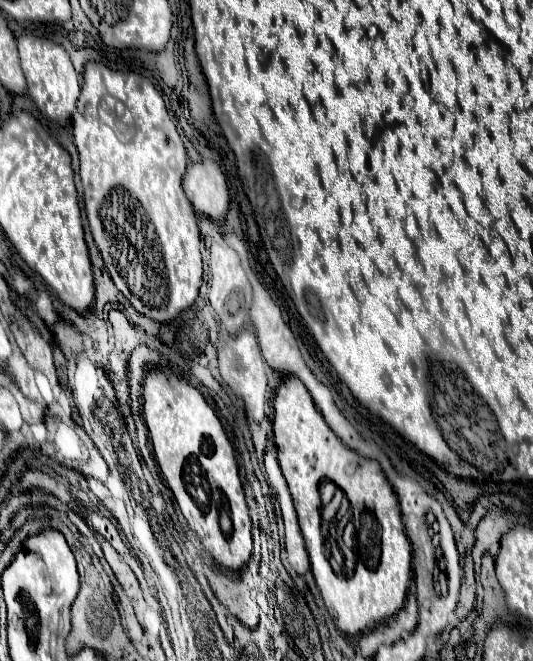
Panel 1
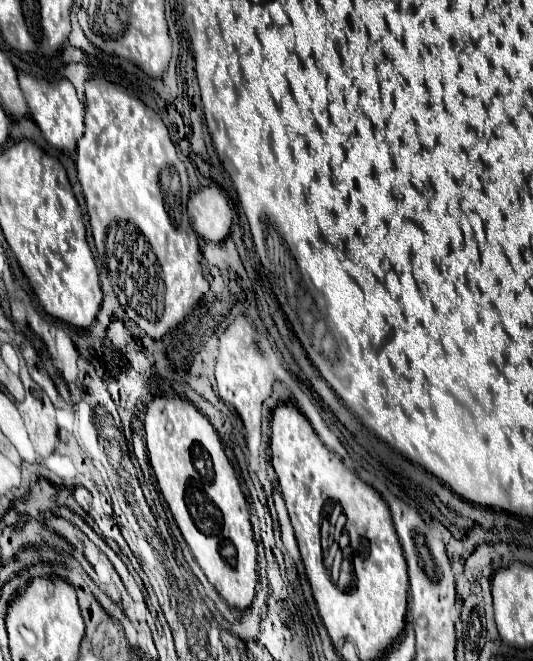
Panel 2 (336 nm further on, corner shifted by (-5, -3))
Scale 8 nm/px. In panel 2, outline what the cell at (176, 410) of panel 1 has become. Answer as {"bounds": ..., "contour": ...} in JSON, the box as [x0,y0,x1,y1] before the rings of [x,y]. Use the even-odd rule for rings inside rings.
{"bounds":[144,396,258,606],"contour":[[[178,396],[154,398],[148,406],[144,428],[148,458],[158,488],[196,562],[230,606],[250,606],[258,582],[256,542],[248,502],[224,454],[218,432],[192,402]]]}

